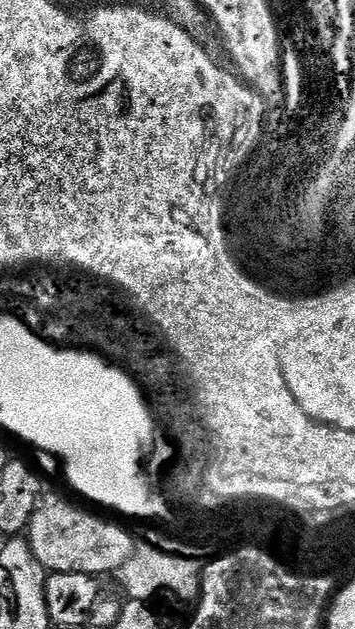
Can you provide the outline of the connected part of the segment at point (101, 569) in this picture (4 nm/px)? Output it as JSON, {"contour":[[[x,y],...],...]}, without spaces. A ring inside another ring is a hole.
{"contour":[[[48,499],[39,506],[28,528],[32,553],[36,553],[36,561],[40,561],[47,572],[63,571],[103,577],[109,571],[110,574],[118,572],[124,561],[128,561],[136,540],[124,528],[106,519],[97,519],[62,499]]]}

